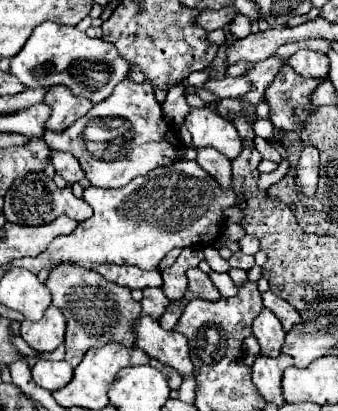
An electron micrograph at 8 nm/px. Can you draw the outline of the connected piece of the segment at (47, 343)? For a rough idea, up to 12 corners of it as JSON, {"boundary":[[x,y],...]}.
{"boundary":[[49,306],[21,322],[21,338],[41,354],[63,344],[65,320]]}

